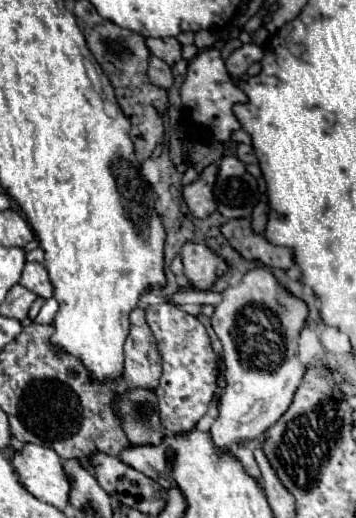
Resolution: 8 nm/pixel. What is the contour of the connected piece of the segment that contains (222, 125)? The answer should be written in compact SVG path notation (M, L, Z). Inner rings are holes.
M215 48L203 50L189 62L187 78L185 78L183 86L181 86L181 102L183 102L183 106L187 108L187 112L191 114L191 118L197 124L203 124L209 130L213 130L211 134L215 136L215 140L227 142L231 132L239 128L239 122L233 116L231 106L235 102L245 102L245 100L247 100L247 96L233 84L229 72L225 70L225 64L221 60L219 50L215 50Z

